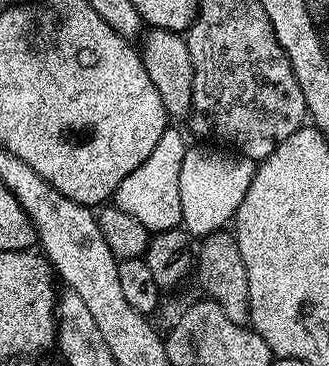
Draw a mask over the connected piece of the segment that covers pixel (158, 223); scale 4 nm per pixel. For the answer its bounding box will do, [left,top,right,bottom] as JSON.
[113,126,188,231]

